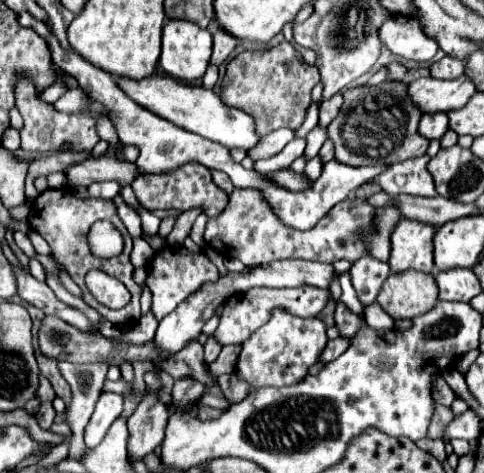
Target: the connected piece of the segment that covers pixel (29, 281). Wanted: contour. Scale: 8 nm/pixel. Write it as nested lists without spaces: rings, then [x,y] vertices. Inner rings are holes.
[[[12,265],[12,271],[14,271],[14,277],[16,277],[18,295],[24,301],[38,307],[46,315],[56,315],[56,317],[64,319],[66,323],[72,323],[80,331],[92,331],[92,327],[88,327],[88,319],[84,319],[84,315],[80,315],[80,311],[76,311],[76,309],[68,307],[66,303],[58,301],[56,295],[52,293],[52,289],[46,283],[36,281],[28,271],[24,271],[18,265]]]

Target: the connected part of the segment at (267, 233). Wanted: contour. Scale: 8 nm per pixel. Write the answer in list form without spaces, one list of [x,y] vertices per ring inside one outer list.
[[[236,187],[230,193],[230,203],[224,209],[224,213],[220,217],[208,221],[206,231],[204,231],[204,241],[206,241],[206,245],[210,245],[218,253],[222,253],[224,257],[240,259],[246,267],[270,263],[276,259],[308,259],[308,261],[320,261],[320,263],[332,263],[336,259],[348,259],[352,263],[352,261],[356,261],[368,253],[368,241],[362,239],[362,233],[366,233],[366,235],[376,233],[376,211],[372,207],[368,207],[368,203],[364,203],[362,199],[352,199],[352,197],[344,199],[344,201],[336,203],[316,223],[316,227],[312,227],[308,231],[298,231],[298,229],[292,229],[280,221],[280,217],[272,211],[270,203],[264,199],[264,195],[258,189],[238,189]]]

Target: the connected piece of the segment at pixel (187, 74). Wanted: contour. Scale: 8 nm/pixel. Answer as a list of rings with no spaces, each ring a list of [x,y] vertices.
[[[168,21],[162,31],[162,55],[160,55],[160,67],[176,79],[182,81],[194,81],[200,79],[210,63],[212,53],[212,33],[208,29],[196,27],[196,23],[184,23],[184,21]]]

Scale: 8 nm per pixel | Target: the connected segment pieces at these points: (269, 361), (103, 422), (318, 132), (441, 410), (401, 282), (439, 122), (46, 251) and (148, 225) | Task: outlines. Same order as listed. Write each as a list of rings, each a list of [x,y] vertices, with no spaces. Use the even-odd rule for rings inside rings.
[[[276,307],[270,313],[270,321],[240,345],[242,349],[234,373],[238,379],[250,385],[250,393],[260,391],[262,387],[296,385],[304,381],[308,377],[308,369],[318,363],[318,357],[326,349],[326,343],[326,323],[320,317],[298,317],[282,307]]]
[[[102,393],[96,403],[96,411],[86,425],[86,437],[84,437],[86,447],[96,447],[108,433],[110,425],[120,417],[120,413],[122,413],[122,395]]]
[[[316,125],[308,135],[306,135],[306,151],[304,151],[304,157],[306,159],[312,159],[312,157],[316,157],[318,155],[318,151],[320,151],[320,147],[322,147],[322,143],[328,139],[328,135],[326,135],[326,127],[322,127],[322,125]]]
[[[434,405],[434,415],[432,415],[432,423],[430,423],[430,429],[428,429],[428,437],[430,439],[440,439],[442,437],[442,429],[452,421],[454,413],[450,407],[446,405]]]
[[[406,271],[404,275],[392,273],[384,281],[384,287],[380,289],[376,301],[392,319],[414,319],[418,315],[424,315],[424,311],[430,311],[436,305],[438,301],[436,281],[432,279],[432,275],[420,275],[420,271]]]
[[[426,113],[420,121],[420,133],[428,139],[440,139],[448,131],[448,115],[446,113]]]
[[[31,230],[28,235],[29,235],[29,239],[30,239],[35,251],[38,254],[52,257],[56,261],[54,256],[52,255],[49,245],[47,244],[45,239],[42,236],[40,236],[39,233],[37,233],[34,230]]]
[[[138,209],[138,215],[142,219],[142,231],[146,237],[154,237],[158,233],[160,226],[160,219],[152,213],[148,213],[146,209]]]

